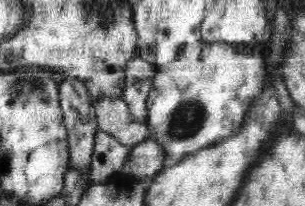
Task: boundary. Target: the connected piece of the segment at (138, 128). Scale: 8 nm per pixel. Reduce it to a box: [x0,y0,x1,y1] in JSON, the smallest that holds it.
[93,97,149,146]

